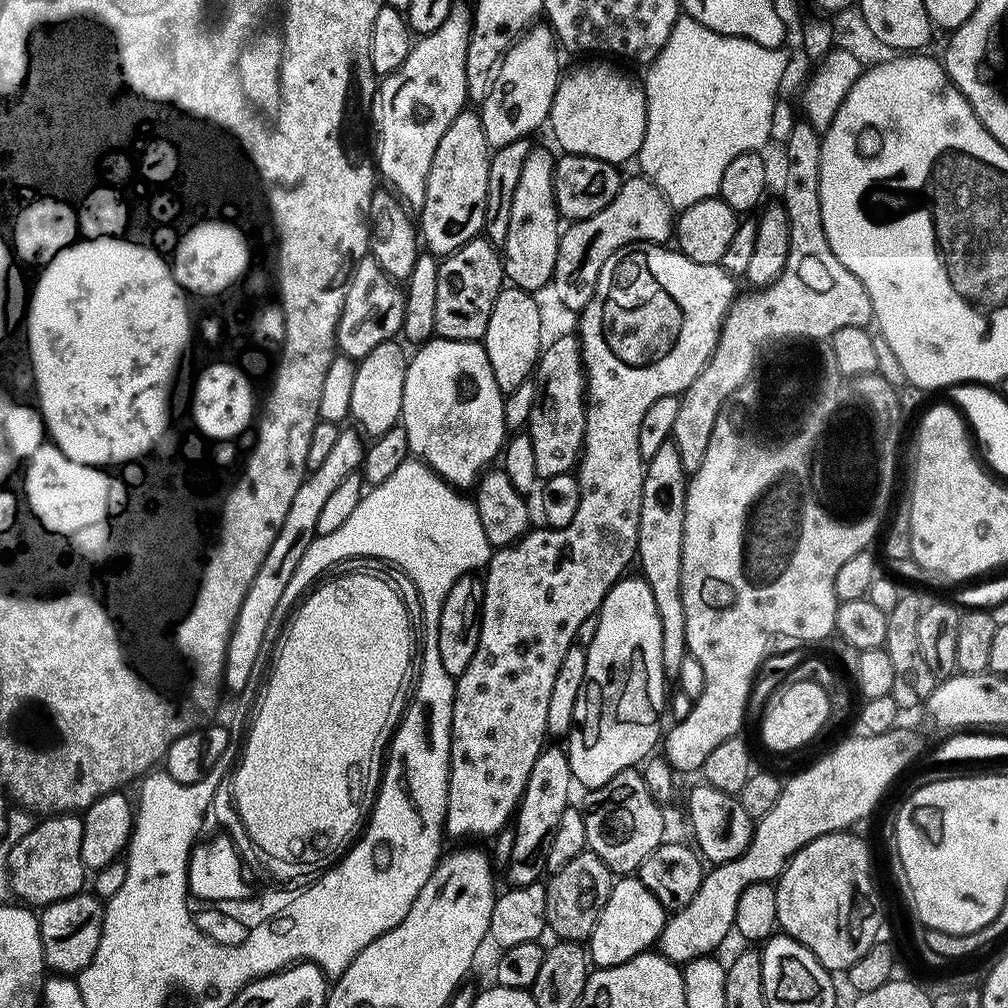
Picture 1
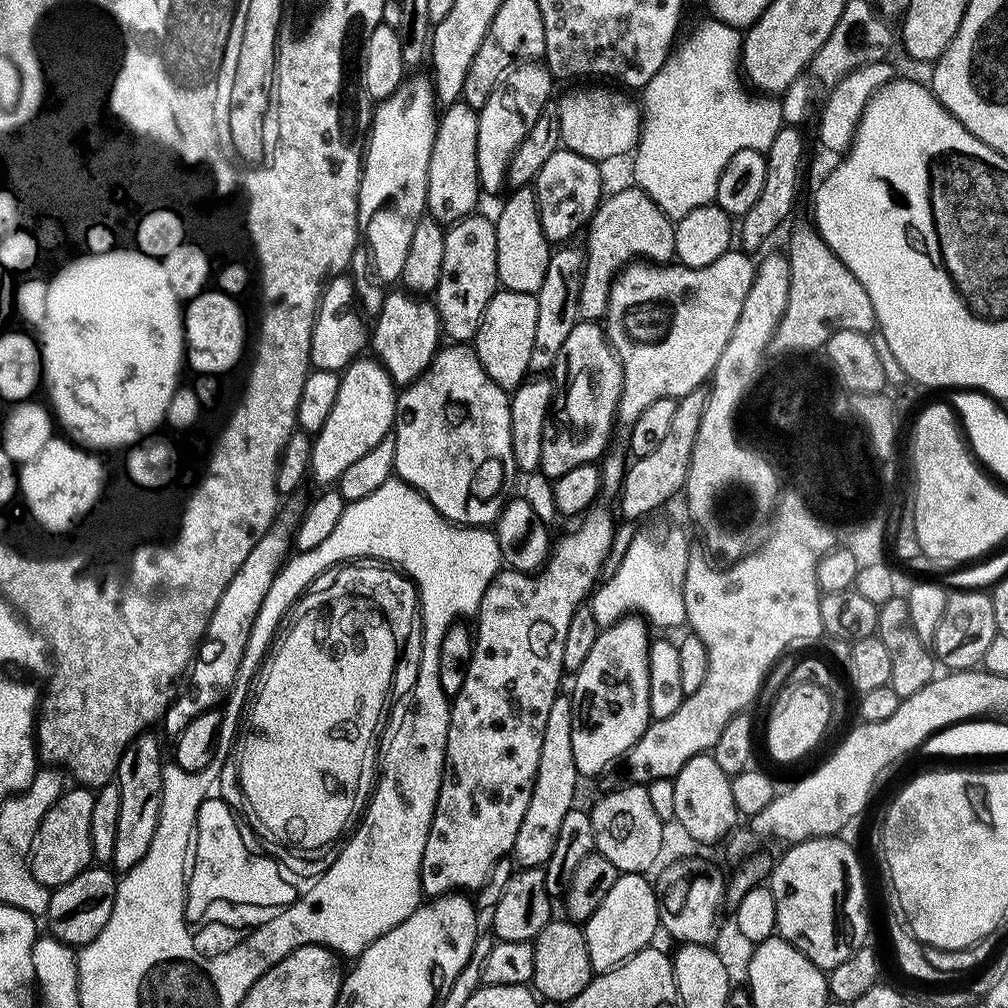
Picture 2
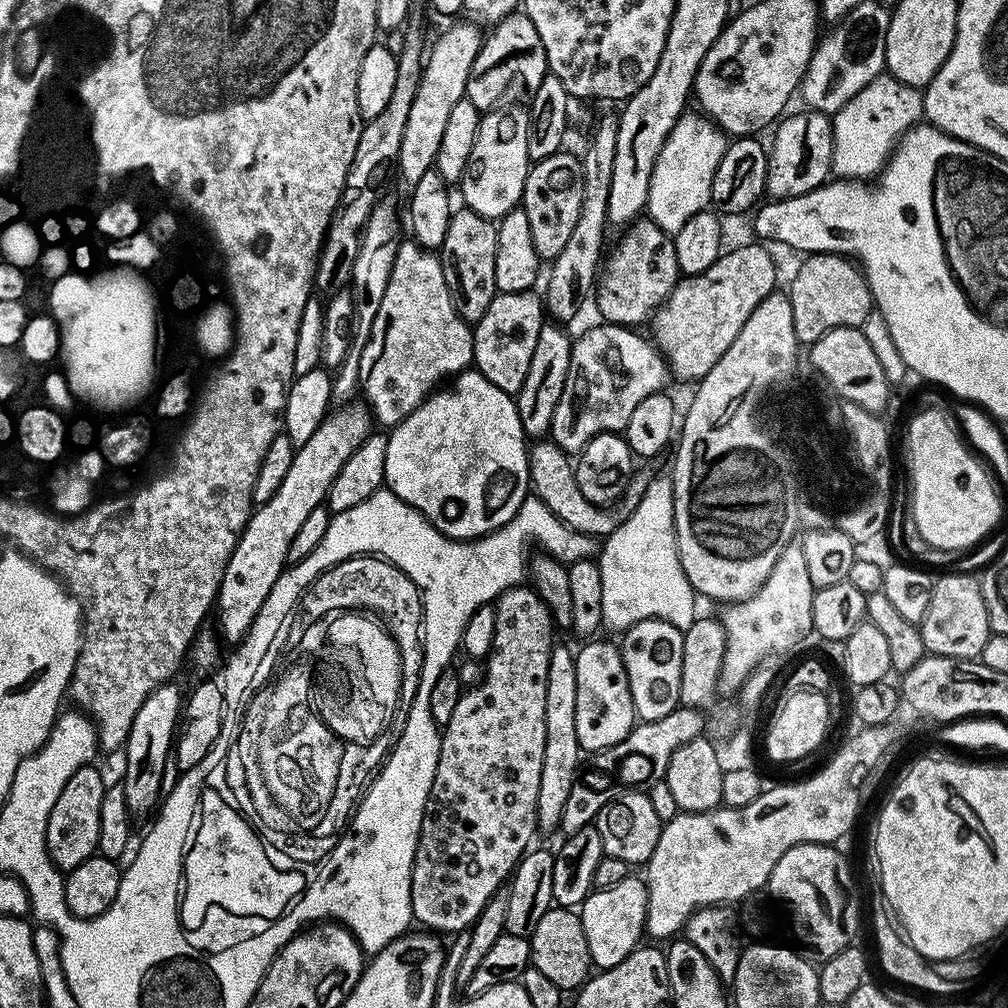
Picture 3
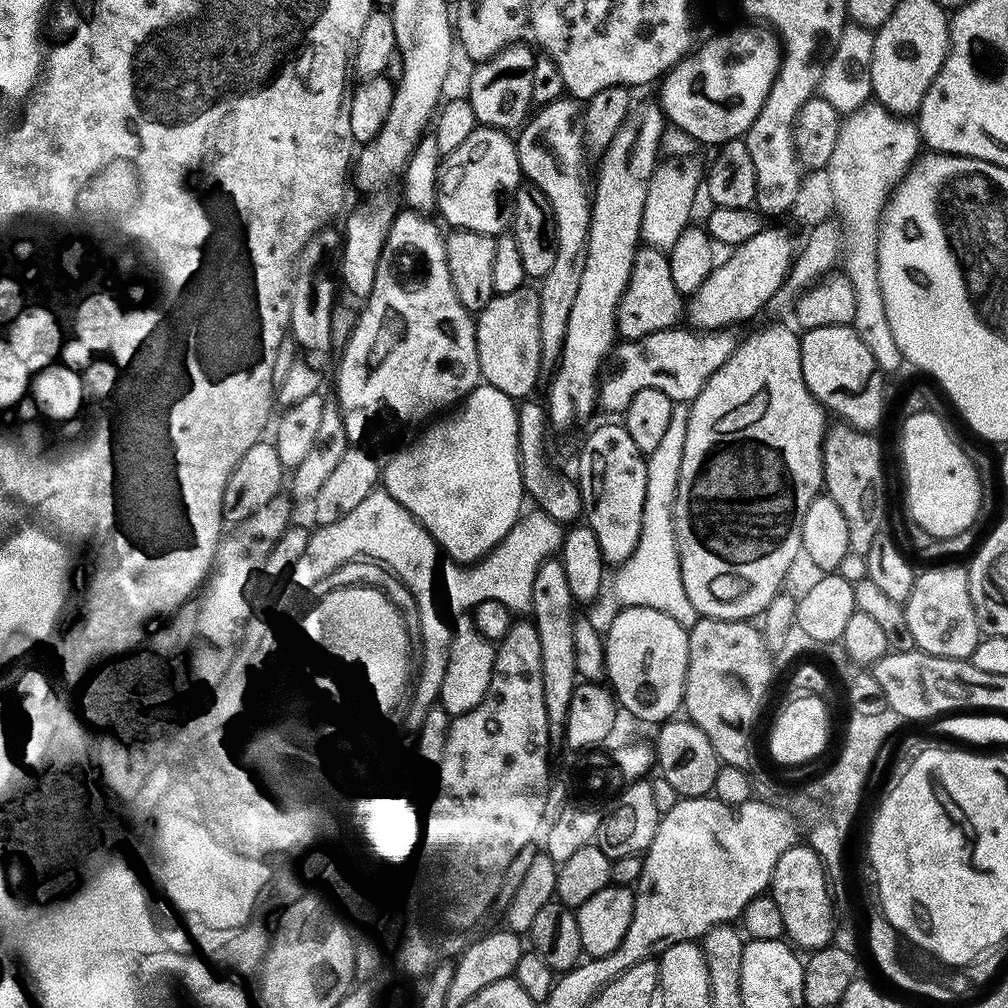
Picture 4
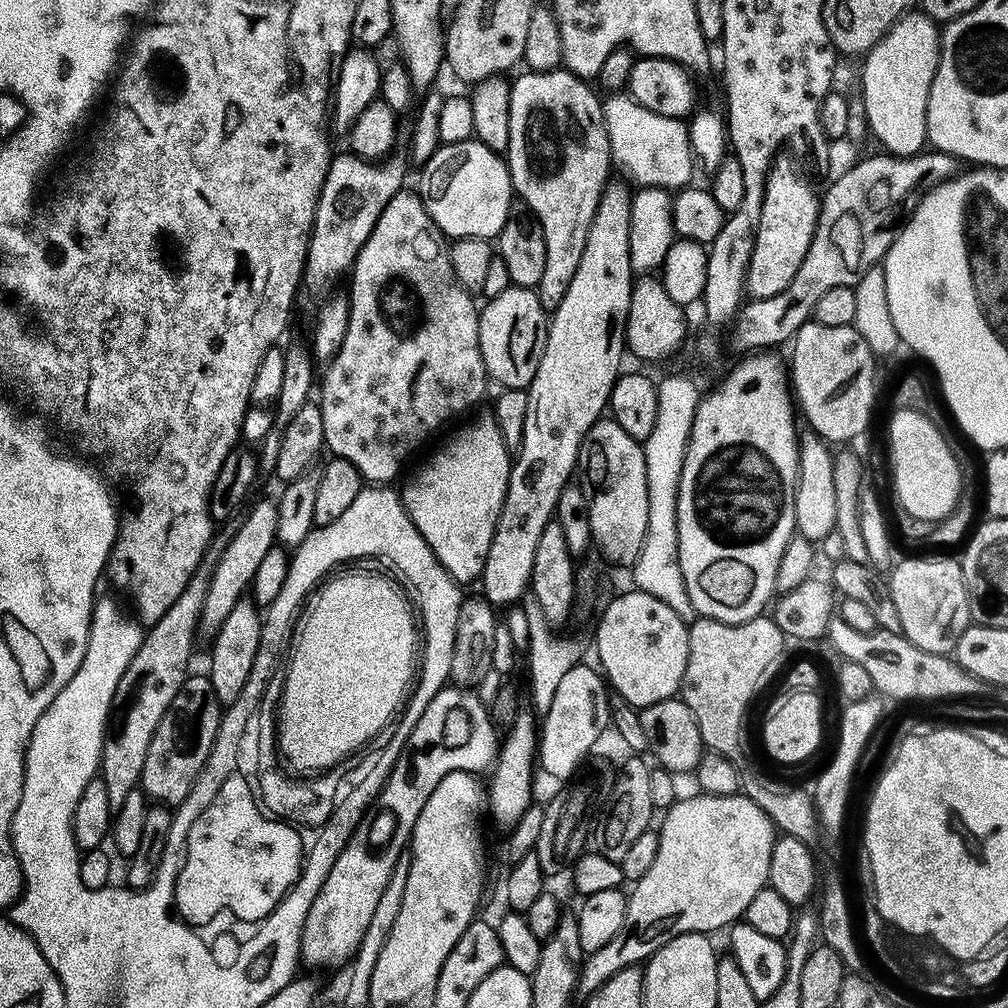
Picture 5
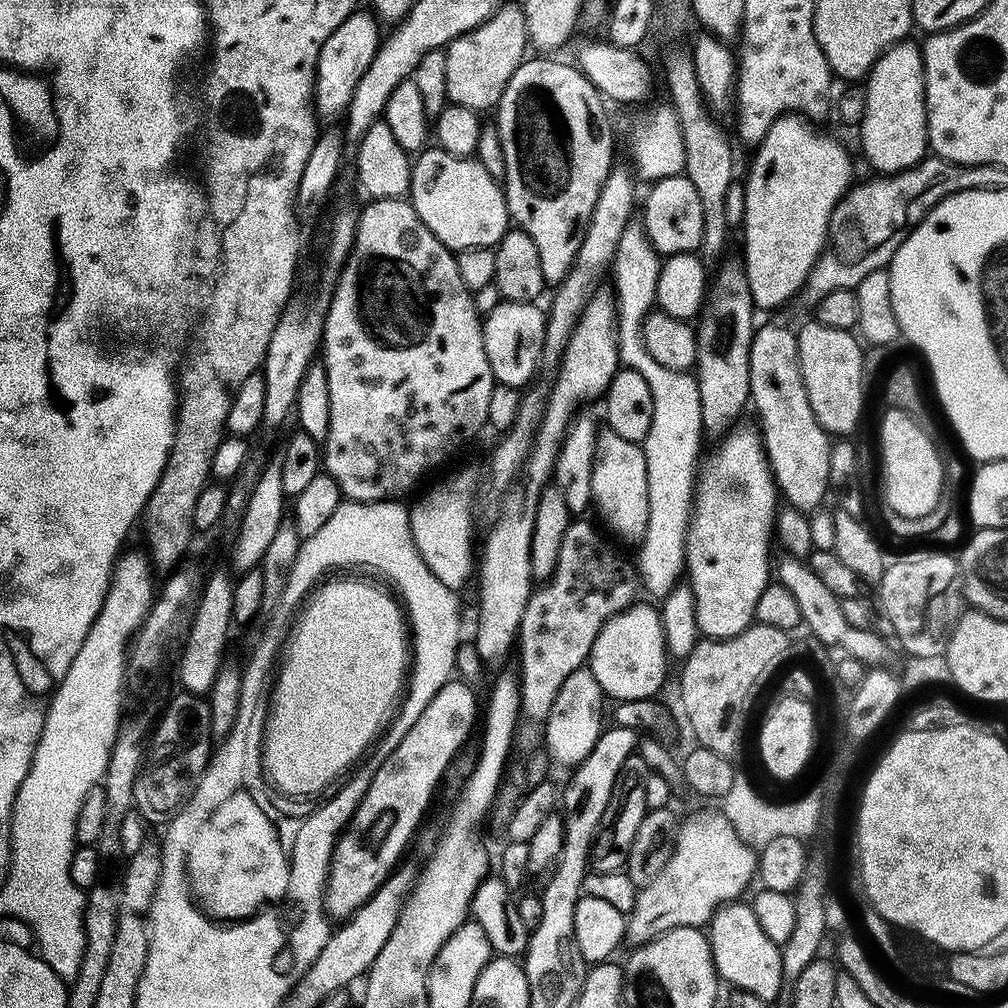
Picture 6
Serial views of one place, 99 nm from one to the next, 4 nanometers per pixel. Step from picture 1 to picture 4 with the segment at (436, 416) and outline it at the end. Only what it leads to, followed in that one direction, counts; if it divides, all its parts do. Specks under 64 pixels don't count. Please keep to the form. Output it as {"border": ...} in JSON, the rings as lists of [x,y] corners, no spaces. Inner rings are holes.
{"border":[[[481,382],[472,393],[464,397],[455,411],[448,414],[453,416],[445,415],[440,418],[445,420],[437,419],[433,428],[426,429],[413,444],[394,453],[388,464],[386,460],[383,465],[383,491],[389,492],[457,564],[481,560],[495,544],[500,544],[502,538],[506,538],[508,531],[522,515],[526,493],[520,473],[517,411],[517,401],[511,396]]]}

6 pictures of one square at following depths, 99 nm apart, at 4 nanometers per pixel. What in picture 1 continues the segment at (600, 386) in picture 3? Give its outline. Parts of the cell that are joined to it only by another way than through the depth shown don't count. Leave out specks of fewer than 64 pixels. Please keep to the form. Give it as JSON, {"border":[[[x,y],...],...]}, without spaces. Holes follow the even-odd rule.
{"border":[[[575,335],[563,338],[541,352],[534,376],[540,386],[540,397],[526,432],[533,440],[537,474],[541,481],[545,481],[575,473],[584,450],[588,405],[584,358],[580,355],[579,339]]]}

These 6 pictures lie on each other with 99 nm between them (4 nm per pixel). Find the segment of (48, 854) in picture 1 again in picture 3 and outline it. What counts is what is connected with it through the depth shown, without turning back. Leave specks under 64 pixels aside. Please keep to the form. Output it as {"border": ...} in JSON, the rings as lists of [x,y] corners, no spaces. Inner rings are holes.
{"border":[[[85,766],[78,770],[78,774],[74,774],[74,778],[70,778],[70,782],[66,782],[66,790],[62,790],[62,798],[58,798],[54,814],[50,814],[48,827],[48,853],[61,873],[70,874],[97,855],[100,833],[105,825],[104,799],[107,796],[104,776],[96,766]]]}

